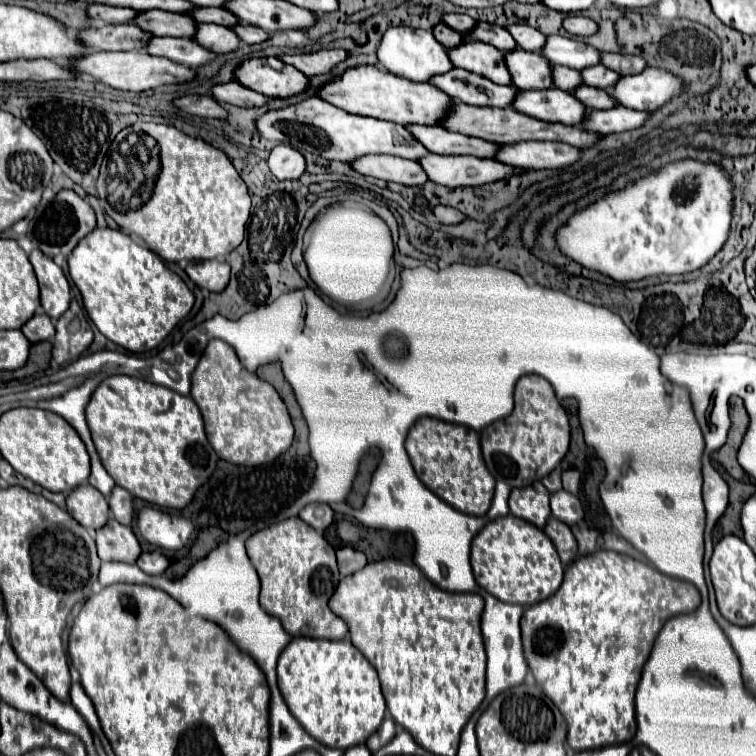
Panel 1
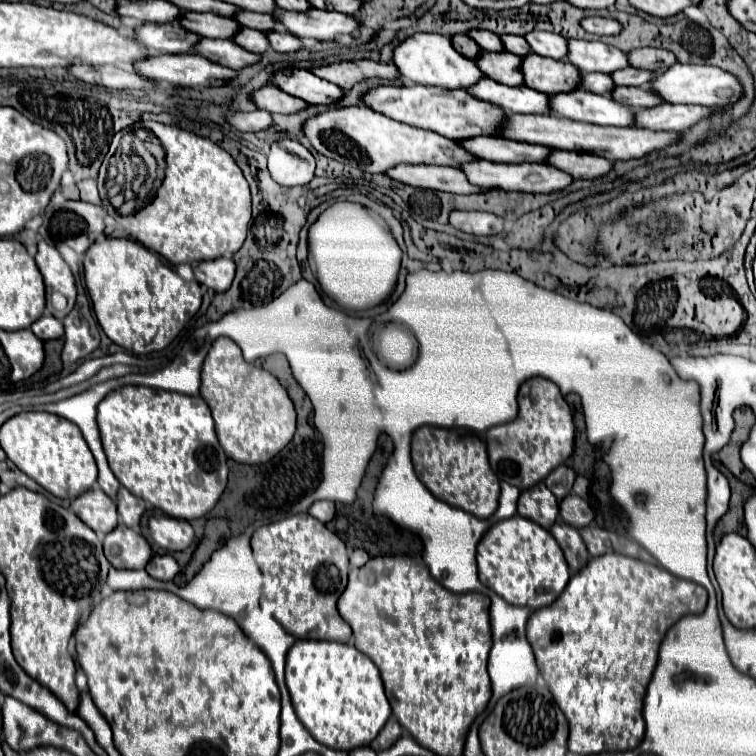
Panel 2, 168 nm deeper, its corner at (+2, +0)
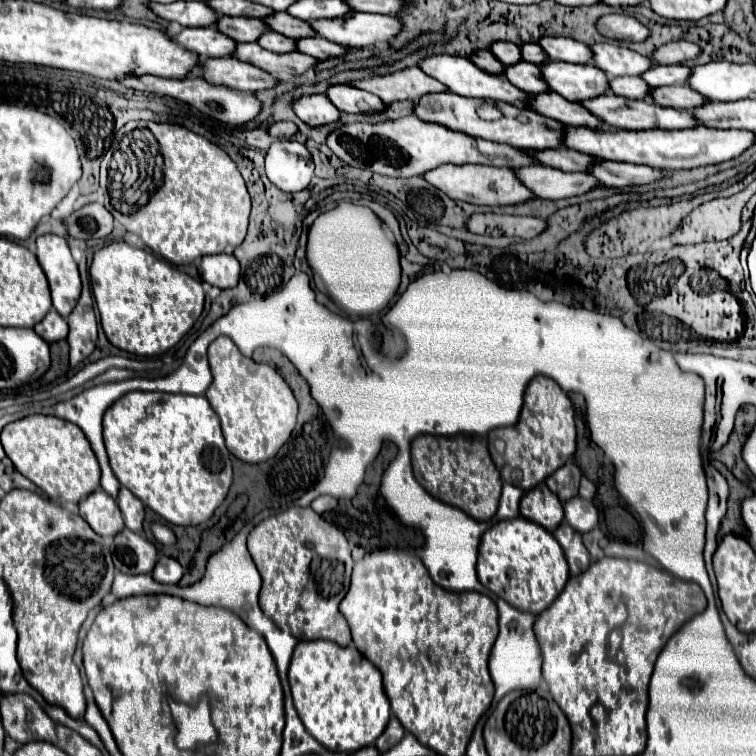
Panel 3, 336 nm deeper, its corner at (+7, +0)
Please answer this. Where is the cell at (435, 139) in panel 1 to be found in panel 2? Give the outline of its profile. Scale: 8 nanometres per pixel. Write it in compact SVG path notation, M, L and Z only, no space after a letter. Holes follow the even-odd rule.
M489 135L461 139L457 141L457 145L477 159L487 159L495 163L523 163L523 161L543 163L549 151L543 145L509 141L503 137L489 137Z

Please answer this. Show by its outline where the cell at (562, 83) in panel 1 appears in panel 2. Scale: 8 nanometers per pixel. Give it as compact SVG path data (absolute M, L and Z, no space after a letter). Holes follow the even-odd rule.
M583 73L583 77L581 77L581 89L591 91L591 93L609 95L611 85L613 85L611 77L603 75L603 73Z

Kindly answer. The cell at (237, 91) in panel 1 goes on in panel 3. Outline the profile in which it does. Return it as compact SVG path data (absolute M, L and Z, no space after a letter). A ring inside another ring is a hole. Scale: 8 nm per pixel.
M326 95L300 97L298 101L294 101L294 113L310 127L336 123L342 115L342 111L336 109Z

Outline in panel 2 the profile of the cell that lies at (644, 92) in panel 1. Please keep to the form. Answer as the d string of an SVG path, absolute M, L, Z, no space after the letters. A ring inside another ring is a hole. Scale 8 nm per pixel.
M675 63L667 71L657 75L649 83L649 91L659 99L663 99L665 103L691 103L707 107L733 103L741 97L741 85L731 73L725 73L719 67L711 65L685 65L685 63Z

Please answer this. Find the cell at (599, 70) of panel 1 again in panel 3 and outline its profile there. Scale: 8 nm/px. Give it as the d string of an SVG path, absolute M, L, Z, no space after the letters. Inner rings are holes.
M654 65L642 79L646 83L652 83L652 87L662 87L662 85L686 85L692 75L692 67L688 65Z

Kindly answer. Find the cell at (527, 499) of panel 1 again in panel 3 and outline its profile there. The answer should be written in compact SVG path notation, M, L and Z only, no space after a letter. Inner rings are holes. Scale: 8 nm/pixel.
M540 483L538 487L524 493L520 501L520 513L522 517L542 525L550 533L564 519L564 507L560 499L546 487L546 483Z

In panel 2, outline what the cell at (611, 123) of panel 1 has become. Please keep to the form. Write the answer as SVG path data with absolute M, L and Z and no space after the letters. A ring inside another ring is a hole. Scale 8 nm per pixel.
M655 105L633 113L633 127L651 131L683 131L711 113L711 107L699 105Z

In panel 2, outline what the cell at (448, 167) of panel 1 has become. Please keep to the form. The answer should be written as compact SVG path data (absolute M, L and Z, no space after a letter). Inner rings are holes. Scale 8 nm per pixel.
M469 161L459 165L471 185L481 189L503 189L503 191L531 191L531 193L553 193L567 187L573 177L545 163L493 163L493 161Z

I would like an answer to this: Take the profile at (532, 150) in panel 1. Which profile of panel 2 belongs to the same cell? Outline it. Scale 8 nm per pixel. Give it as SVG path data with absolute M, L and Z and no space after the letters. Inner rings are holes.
M551 149L547 159L547 165L559 167L561 171L573 175L575 179L595 179L611 169L611 161L591 155L591 153L579 153L579 151L563 151L563 149Z

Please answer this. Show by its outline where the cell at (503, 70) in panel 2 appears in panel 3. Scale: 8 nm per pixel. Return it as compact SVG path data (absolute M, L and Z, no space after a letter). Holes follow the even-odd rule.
M518 63L516 67L506 67L506 79L510 79L510 83L514 83L518 89L522 91L530 91L532 95L538 95L538 93L544 93L544 91L550 91L546 87L546 81L542 79L542 71L538 65L534 63Z

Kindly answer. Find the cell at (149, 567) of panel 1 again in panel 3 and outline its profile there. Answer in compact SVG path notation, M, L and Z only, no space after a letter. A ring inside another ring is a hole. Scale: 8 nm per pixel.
M160 557L154 571L152 571L152 577L158 581L158 583L178 583L184 575L184 569L182 565L172 559L172 557Z

